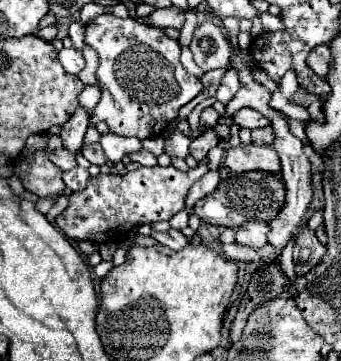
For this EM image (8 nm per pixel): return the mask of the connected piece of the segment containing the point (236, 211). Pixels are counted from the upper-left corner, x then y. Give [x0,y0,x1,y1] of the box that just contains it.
[193,171,285,229]

